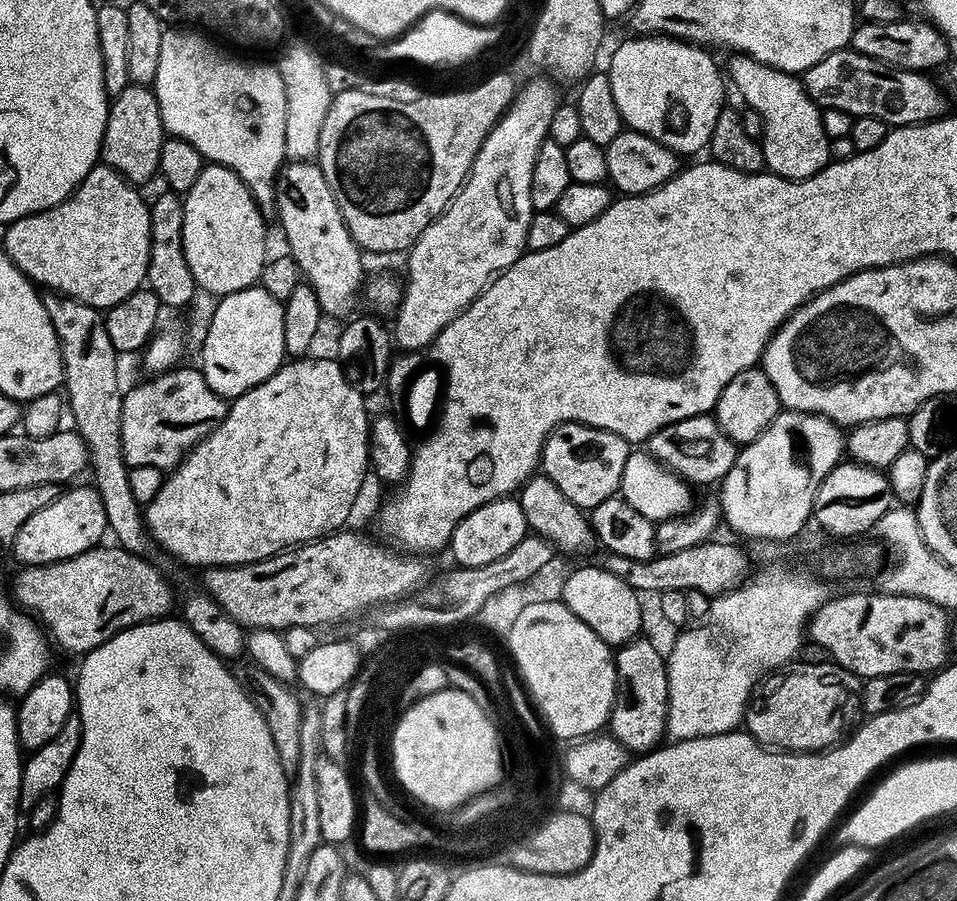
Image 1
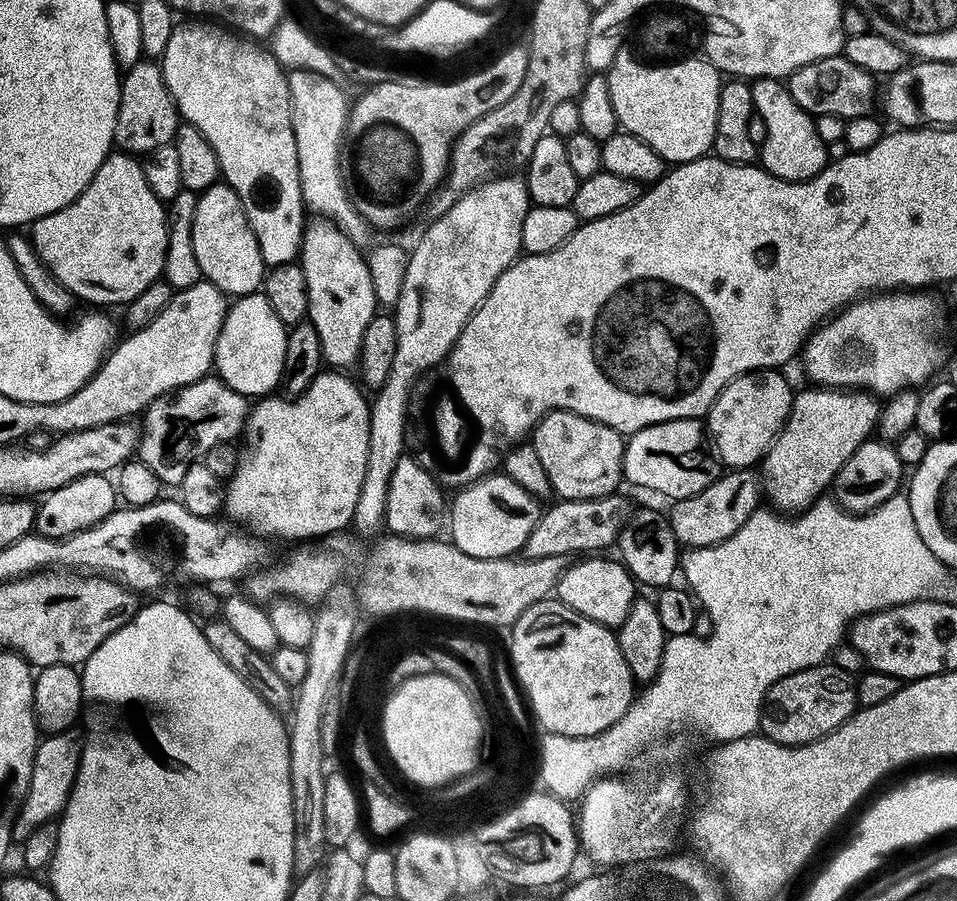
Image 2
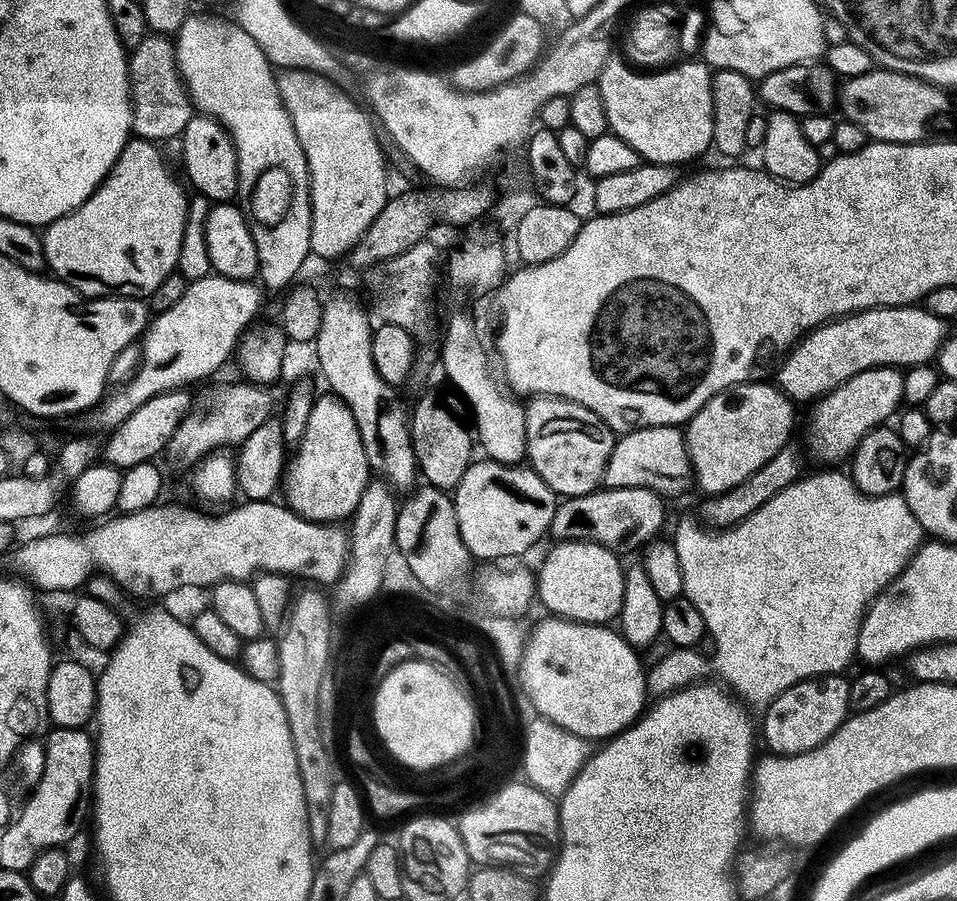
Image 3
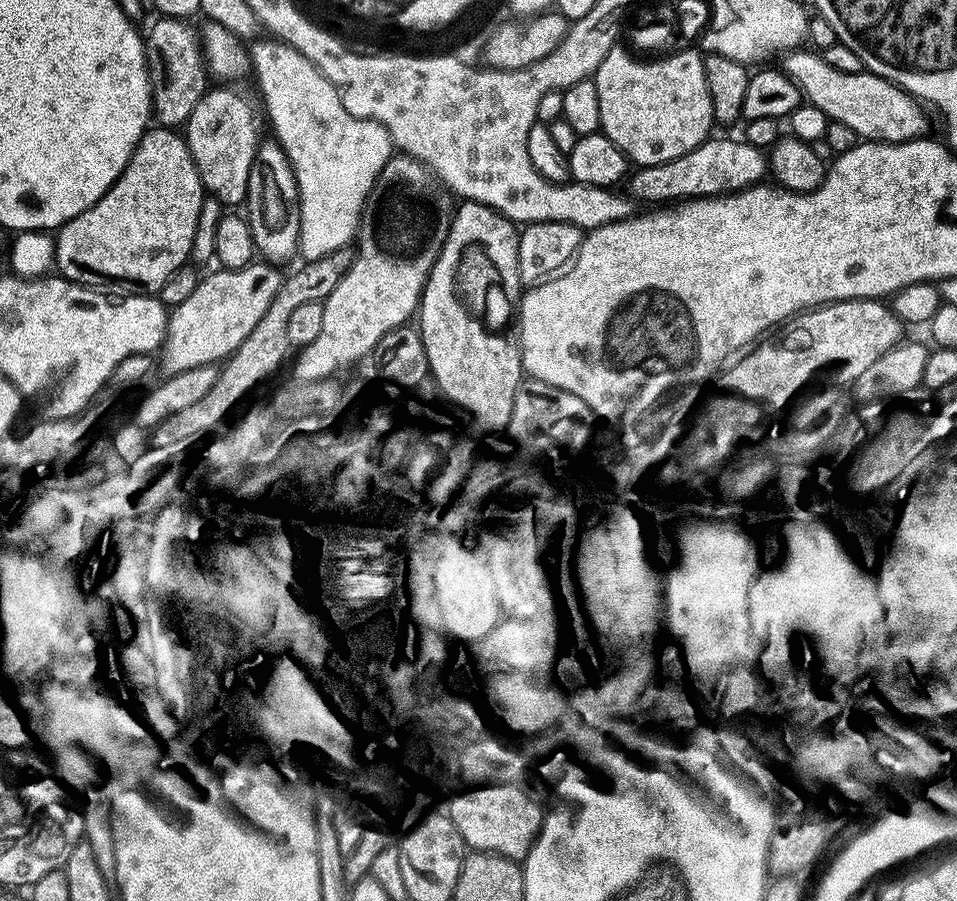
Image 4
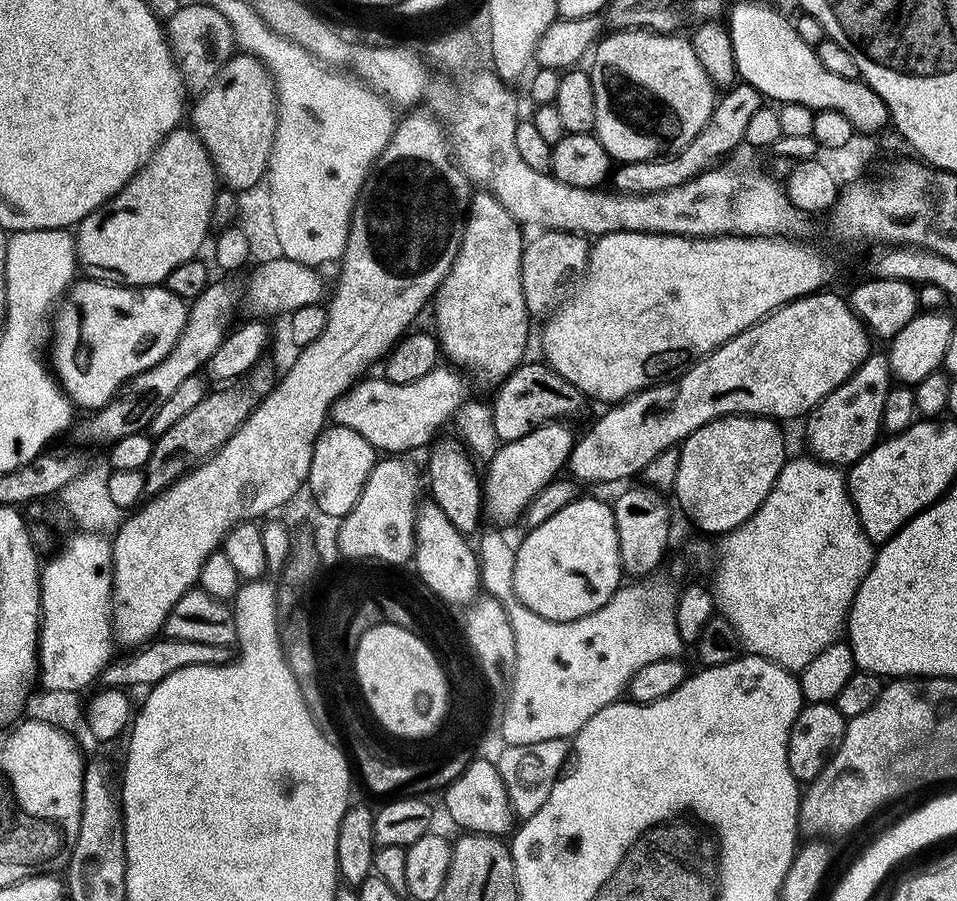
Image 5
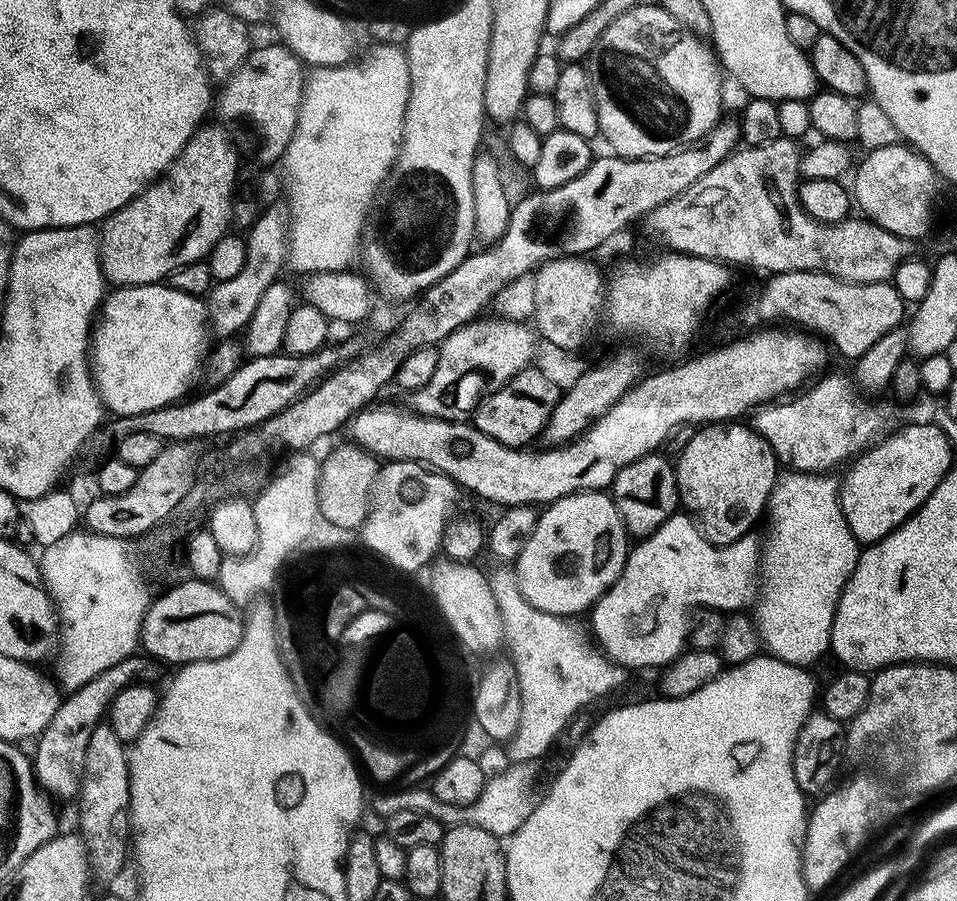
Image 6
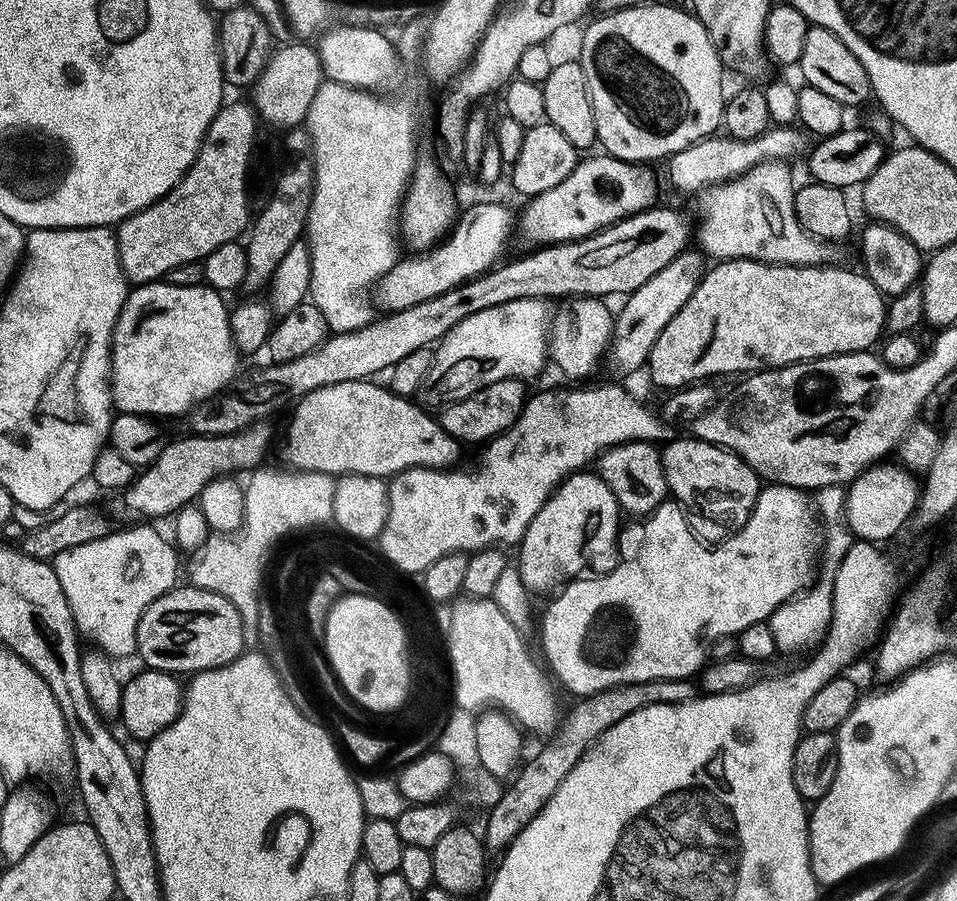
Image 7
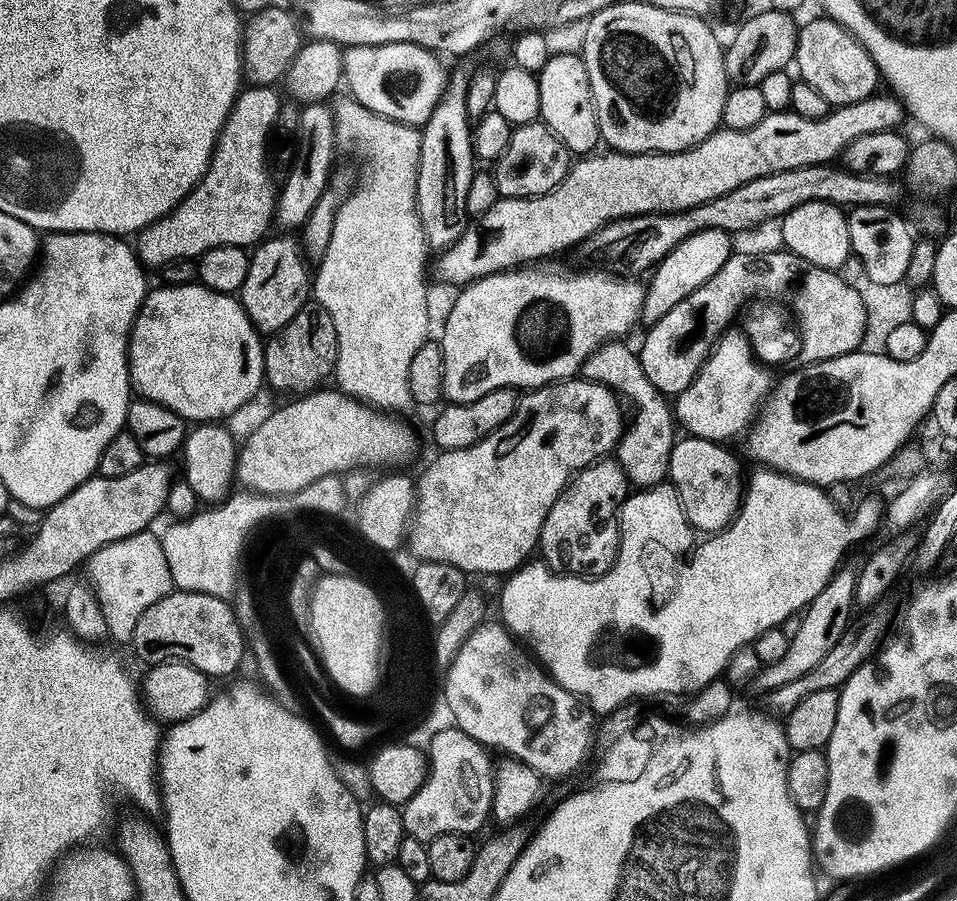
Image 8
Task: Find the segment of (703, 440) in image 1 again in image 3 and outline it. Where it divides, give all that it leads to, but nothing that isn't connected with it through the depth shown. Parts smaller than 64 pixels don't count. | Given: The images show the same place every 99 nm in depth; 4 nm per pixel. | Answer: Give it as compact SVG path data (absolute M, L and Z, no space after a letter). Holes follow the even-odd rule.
M663 424L648 428L635 428L619 437L610 454L610 462L604 471L603 487L649 488L660 496L680 496L693 487L692 459L688 453L685 433L679 427Z

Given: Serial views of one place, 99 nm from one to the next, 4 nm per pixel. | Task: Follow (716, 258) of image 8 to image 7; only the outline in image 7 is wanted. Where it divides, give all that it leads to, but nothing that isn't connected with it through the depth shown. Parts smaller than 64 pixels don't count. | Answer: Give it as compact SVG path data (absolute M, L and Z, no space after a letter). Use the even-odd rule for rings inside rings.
M685 250L670 262L670 266L658 270L650 282L638 286L638 290L628 293L624 304L614 316L614 339L610 345L610 360L617 364L624 372L636 372L648 363L648 355L658 342L658 334L666 330L666 322L690 302L690 294L700 285L700 279L706 271L706 260L699 251Z

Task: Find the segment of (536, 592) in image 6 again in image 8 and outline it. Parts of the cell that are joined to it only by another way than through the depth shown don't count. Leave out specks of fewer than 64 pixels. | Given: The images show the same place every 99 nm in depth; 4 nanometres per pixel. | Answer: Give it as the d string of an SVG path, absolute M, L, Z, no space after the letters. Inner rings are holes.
M600 458L581 468L575 476L568 481L568 487L561 492L548 512L546 522L540 531L538 552L543 563L560 574L600 574L605 571L603 560L611 561L620 546L620 522L618 513L620 505L629 495L630 485L624 477L624 471L612 458Z

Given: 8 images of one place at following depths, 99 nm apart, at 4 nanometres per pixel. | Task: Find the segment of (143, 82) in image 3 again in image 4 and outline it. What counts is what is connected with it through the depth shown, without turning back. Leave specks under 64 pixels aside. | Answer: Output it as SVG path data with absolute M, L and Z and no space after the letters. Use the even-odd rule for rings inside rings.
M160 16L146 32L144 57L152 79L152 111L157 125L173 130L188 123L194 106L210 87L210 73L204 62L202 40L187 20ZM209 80L209 81L208 81Z

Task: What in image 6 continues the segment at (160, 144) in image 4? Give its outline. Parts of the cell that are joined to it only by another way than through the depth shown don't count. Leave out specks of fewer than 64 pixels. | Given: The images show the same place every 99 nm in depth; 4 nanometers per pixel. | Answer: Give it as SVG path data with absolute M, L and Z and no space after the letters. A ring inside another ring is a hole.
M207 126L197 128L165 175L143 188L133 200L126 202L126 206L111 212L99 225L100 265L105 281L112 286L129 288L139 284L158 284L167 281L177 264L205 259L218 238L229 235L228 222L233 219L232 202L237 183L236 148L227 130Z

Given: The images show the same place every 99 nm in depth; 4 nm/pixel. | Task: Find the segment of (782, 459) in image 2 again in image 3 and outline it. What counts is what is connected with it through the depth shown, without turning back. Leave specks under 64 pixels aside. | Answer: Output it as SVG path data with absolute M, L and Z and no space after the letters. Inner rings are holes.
M899 367L871 368L865 372L854 374L842 386L832 392L826 392L811 405L812 417L808 420L808 448L820 460L825 460L825 465L832 466L835 460L847 461L862 442L862 438L872 429L881 427L885 422L891 421L897 415L904 398L904 372Z

